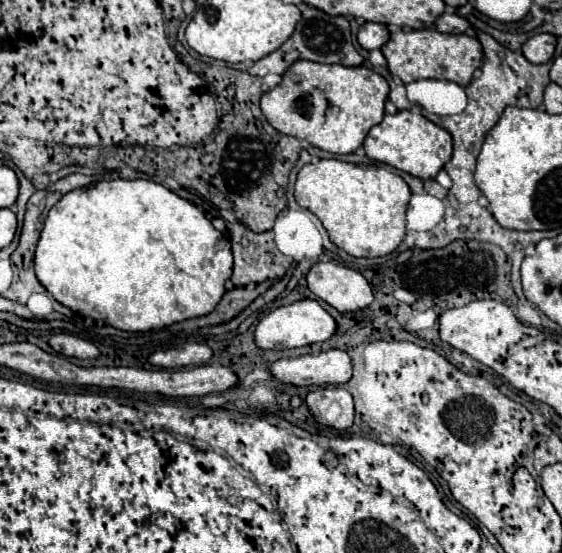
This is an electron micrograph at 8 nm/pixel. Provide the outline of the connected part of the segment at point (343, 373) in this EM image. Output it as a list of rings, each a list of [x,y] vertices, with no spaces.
[[[326,350],[298,358],[284,358],[270,364],[270,374],[284,384],[328,386],[352,378],[352,362],[344,350]]]

